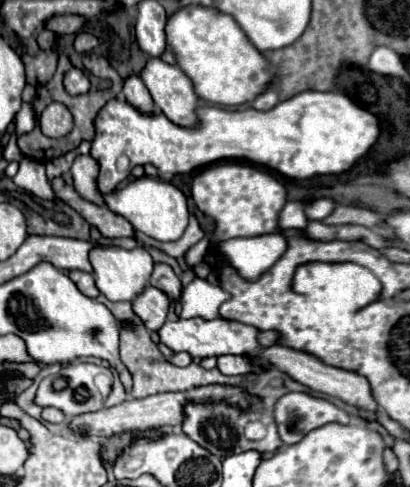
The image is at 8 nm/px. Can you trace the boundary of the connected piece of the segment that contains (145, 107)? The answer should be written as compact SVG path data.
M130 75L126 81L124 81L124 89L122 89L126 101L130 105L134 105L136 109L140 109L142 113L154 113L154 103L152 103L152 97L148 95L148 89L144 87L142 79L138 75Z

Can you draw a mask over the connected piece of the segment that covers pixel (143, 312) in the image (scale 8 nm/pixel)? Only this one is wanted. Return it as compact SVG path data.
M148 285L144 289L144 293L138 295L132 301L132 305L134 305L136 315L146 325L146 329L158 331L164 325L164 321L166 321L166 315L168 315L168 309L170 309L172 301L170 301L170 297L164 291Z

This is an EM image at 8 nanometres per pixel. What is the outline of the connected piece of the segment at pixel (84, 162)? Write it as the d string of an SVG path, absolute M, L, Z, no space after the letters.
M78 155L72 169L70 169L72 177L74 177L74 187L76 191L96 203L96 205L104 205L104 197L100 195L100 191L96 191L96 175L98 175L98 165L90 155Z

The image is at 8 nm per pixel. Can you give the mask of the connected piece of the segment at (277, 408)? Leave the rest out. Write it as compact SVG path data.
M286 393L284 397L280 397L274 405L274 419L276 419L276 425L278 425L278 433L280 433L280 439L284 445L296 445L304 439L304 435L308 435L310 431L326 425L326 423L340 423L340 425L348 425L352 419L346 411L342 411L340 407L332 405L330 401L326 399L320 399L320 397L314 397L310 393Z

